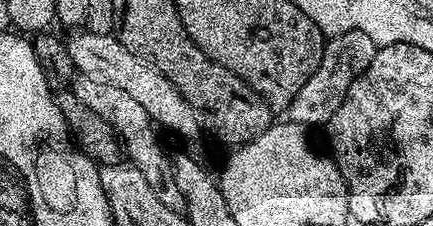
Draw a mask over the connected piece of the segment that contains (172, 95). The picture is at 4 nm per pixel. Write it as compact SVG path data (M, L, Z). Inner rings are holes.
M81 30L71 31L69 35L70 37L65 37L64 43L70 55L71 65L75 69L78 68L77 71L81 75L91 76L100 82L112 82L112 86L126 91L130 97L136 98L136 102L140 102L140 106L144 106L144 110L148 110L151 120L159 129L167 128L172 135L179 136L182 140L194 140L204 132L199 113L178 93L173 82L156 66L144 62L144 58L136 58L132 50L124 50L117 35Z

